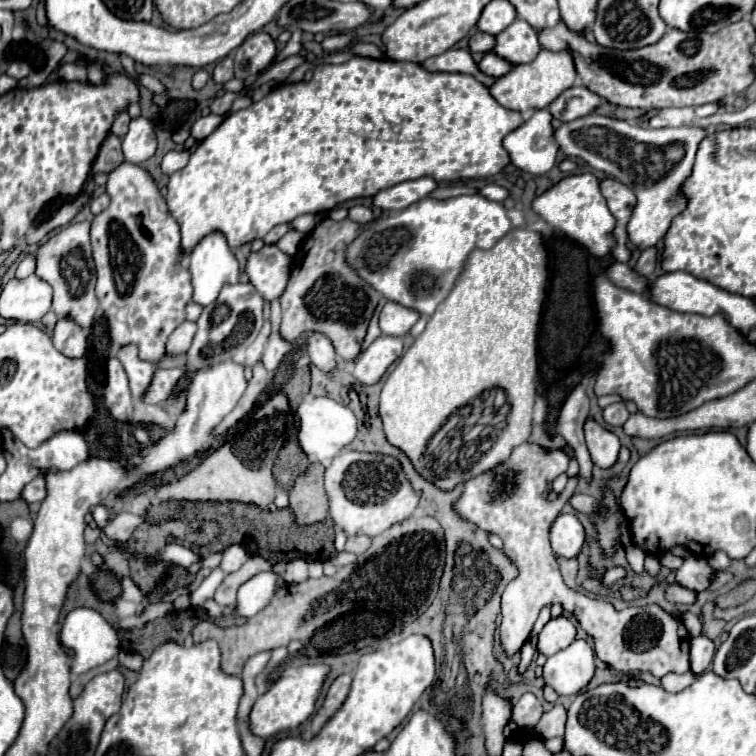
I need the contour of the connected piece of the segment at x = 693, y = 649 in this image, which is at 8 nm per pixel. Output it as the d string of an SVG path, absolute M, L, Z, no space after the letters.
M700 635L696 639L692 639L692 645L690 645L690 669L700 675L702 671L706 671L714 659L714 653L716 653L716 647L714 643Z

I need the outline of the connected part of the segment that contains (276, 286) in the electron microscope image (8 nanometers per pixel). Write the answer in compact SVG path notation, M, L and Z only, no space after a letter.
M264 245L258 253L250 253L246 273L262 299L272 303L280 299L286 291L290 279L290 265L292 255L282 253L276 245Z

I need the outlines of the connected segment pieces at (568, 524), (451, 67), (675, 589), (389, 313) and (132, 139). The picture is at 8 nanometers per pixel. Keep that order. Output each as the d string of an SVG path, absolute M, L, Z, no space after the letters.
M558 515L550 529L550 539L556 555L576 559L582 553L586 533L576 515Z
M448 49L446 53L442 53L440 57L430 57L422 63L428 71L444 71L444 73L470 73L474 75L480 83L484 85L494 85L496 77L484 75L478 69L478 63L472 59L470 51L466 49Z
M670 583L664 587L664 595L668 601L672 603L688 603L688 605L694 605L696 603L696 591L690 591L690 589L684 589L680 587L678 583Z
M388 301L380 313L380 329L384 335L402 337L412 329L412 325L418 321L418 317L420 317L418 311L404 307L400 303Z
M144 117L132 119L130 129L128 129L126 137L122 139L122 151L124 151L124 157L136 165L144 163L146 159L150 159L154 155L156 135L154 135L154 129L148 119L144 119Z

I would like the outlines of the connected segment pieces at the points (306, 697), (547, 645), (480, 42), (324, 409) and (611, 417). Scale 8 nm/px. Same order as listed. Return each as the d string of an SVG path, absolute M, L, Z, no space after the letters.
M320 663L320 665L302 665L296 669L292 675L280 677L264 695L260 695L252 707L252 733L260 735L264 739L270 739L278 733L294 731L298 729L314 711L316 711L316 701L320 697L324 681L330 677L330 667Z
M564 615L552 617L538 635L538 651L544 655L554 655L556 651L568 647L574 641L574 635L576 627L570 619Z
M476 31L472 37L470 37L470 51L480 51L480 53L488 53L494 49L496 45L496 37L490 35L490 33L484 33L484 31Z
M308 395L302 401L302 405L298 407L298 415L300 415L300 433L298 433L300 447L304 449L304 453L310 459L328 463L356 439L358 427L356 427L354 413L346 405L340 405L328 397L310 397Z
M612 403L612 405L604 407L604 411L602 411L604 421L606 421L608 425L612 425L612 427L624 425L626 419L628 419L628 415L630 415L630 413L628 413L628 409L626 409L624 403Z

